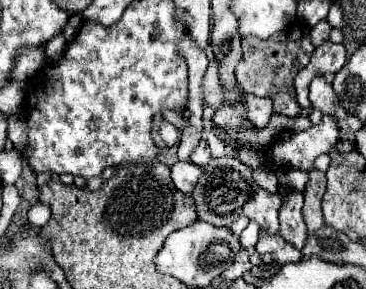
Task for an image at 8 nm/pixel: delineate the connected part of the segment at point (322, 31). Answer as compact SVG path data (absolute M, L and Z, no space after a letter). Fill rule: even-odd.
M327 20L319 22L319 24L311 30L311 42L313 42L313 46L319 46L319 44L323 44L325 40L329 40L329 32L331 32L329 22L327 22Z

